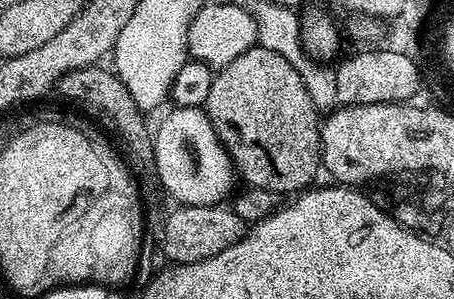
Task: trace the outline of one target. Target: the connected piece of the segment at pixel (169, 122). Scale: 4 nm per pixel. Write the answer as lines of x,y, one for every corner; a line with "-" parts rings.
172,107
153,134
155,176
178,205
222,205
235,179
235,168
203,108

